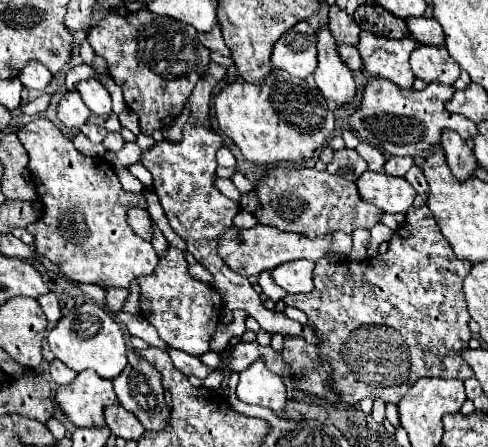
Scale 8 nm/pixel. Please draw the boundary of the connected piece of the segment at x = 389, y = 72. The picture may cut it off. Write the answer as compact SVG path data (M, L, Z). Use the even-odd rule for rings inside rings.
M361 31L361 41L357 45L363 59L363 67L373 77L383 77L395 85L409 89L413 83L413 73L409 67L409 55L421 45L413 37L388 39L377 37L369 31Z

